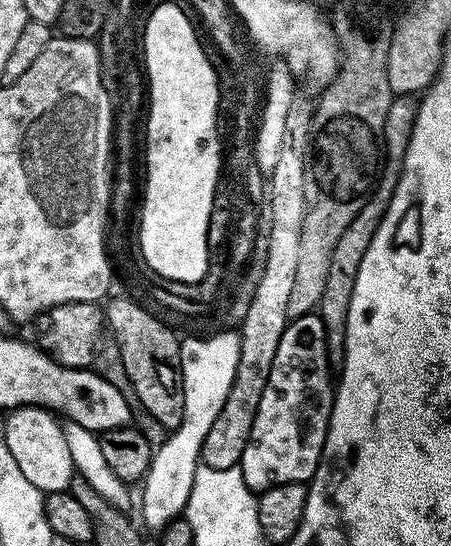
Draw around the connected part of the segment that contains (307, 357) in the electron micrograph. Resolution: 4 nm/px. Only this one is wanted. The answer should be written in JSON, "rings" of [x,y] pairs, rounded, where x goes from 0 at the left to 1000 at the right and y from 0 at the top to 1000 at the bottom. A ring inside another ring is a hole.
{"rings":[[[687,571],[639,584],[632,612],[623,612],[623,626],[614,626],[605,678],[596,678],[596,700],[588,700],[588,722],[579,722],[543,832],[528,848],[539,859],[543,886],[565,905],[625,886],[681,886],[698,874],[725,808],[725,784],[734,777],[734,747],[743,742],[745,705],[738,689],[734,696],[734,679],[738,668],[725,648],[725,614],[712,582]]]}

